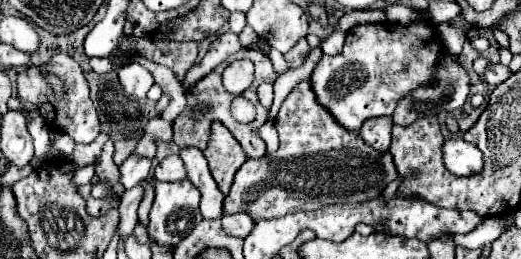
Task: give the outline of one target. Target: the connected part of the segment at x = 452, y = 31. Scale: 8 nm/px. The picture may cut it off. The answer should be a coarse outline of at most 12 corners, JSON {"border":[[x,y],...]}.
{"border":[[448,22],[437,30],[445,49],[461,54],[467,30],[451,28]]}

